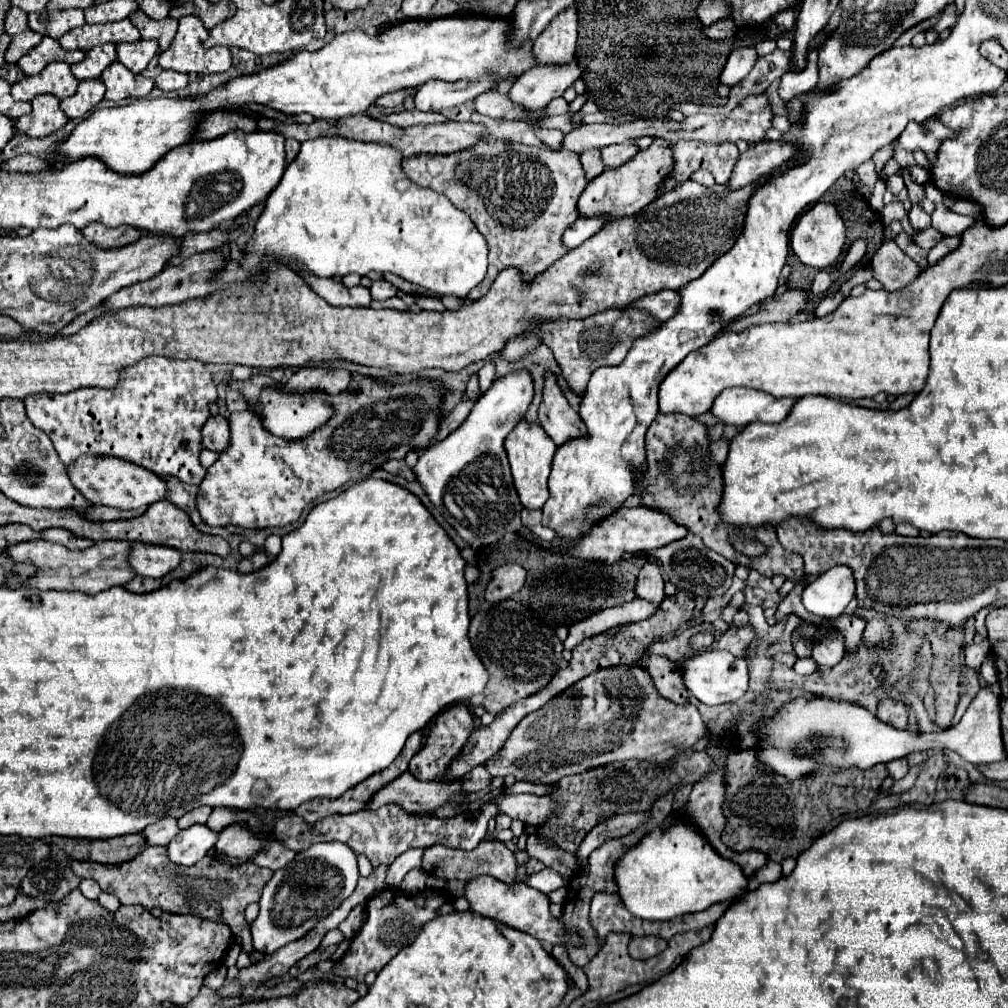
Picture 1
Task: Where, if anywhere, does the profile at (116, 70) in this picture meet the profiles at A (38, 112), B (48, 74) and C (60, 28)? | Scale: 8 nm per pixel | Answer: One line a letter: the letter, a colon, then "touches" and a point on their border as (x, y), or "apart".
A: apart
B: apart
C: apart

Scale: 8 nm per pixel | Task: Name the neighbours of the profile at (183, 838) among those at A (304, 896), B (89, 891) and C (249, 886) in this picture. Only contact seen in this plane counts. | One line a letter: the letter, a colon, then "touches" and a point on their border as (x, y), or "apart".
A: apart
B: apart
C: touches (183, 865)

